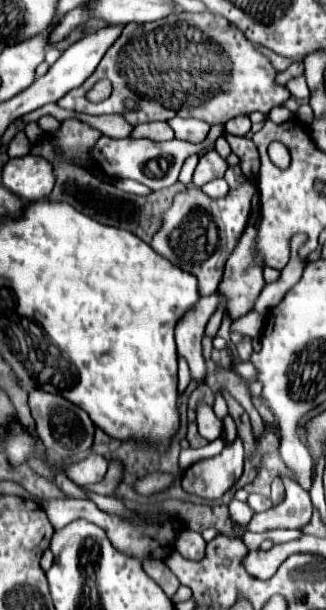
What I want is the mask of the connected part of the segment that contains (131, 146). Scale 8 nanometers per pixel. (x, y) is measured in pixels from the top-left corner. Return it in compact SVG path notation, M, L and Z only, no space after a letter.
M212 126L210 134L206 136L204 142L200 144L192 144L192 142L182 142L182 140L170 140L170 142L152 142L152 140L130 140L130 138L122 138L122 140L114 140L108 136L102 136L92 152L92 160L98 168L102 168L104 174L108 174L110 178L118 180L118 178L130 178L136 180L144 186L148 186L150 190L160 190L166 186L172 186L178 180L178 174L182 170L182 164L188 156L198 156L202 150L206 150L208 146L212 146L216 142L216 138L220 136L220 132L216 130L216 126Z

